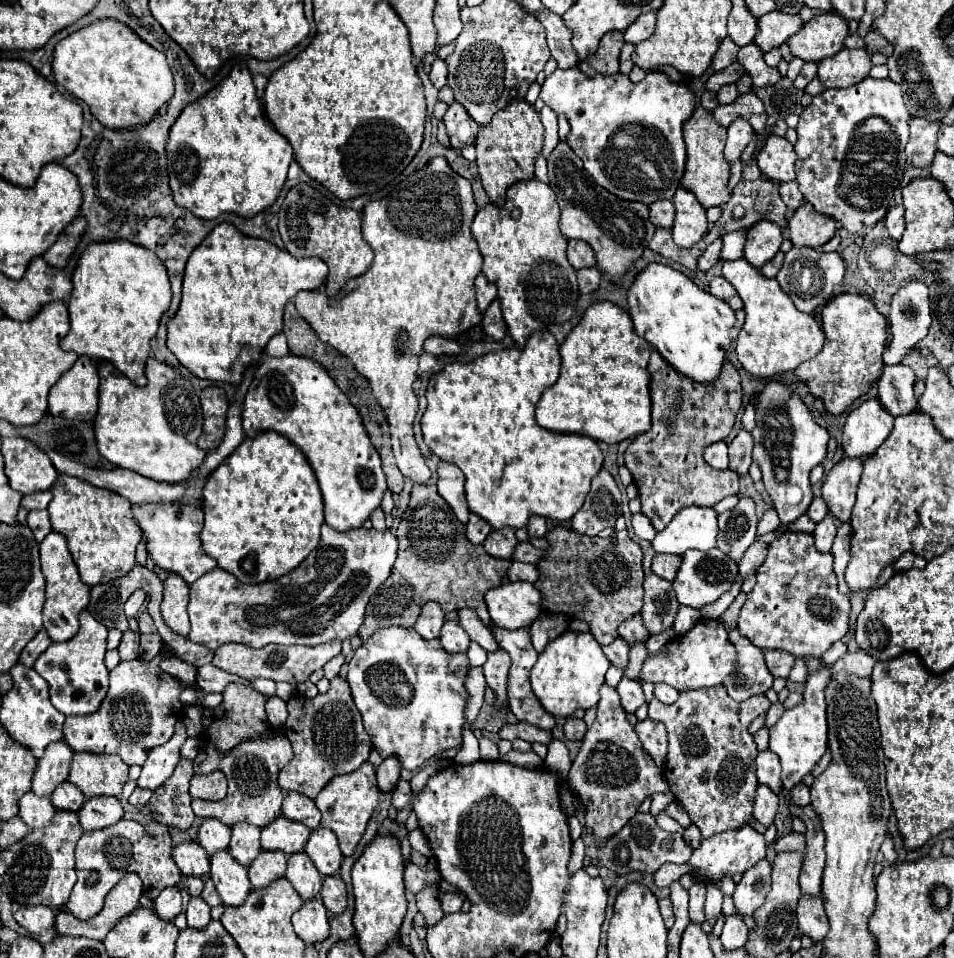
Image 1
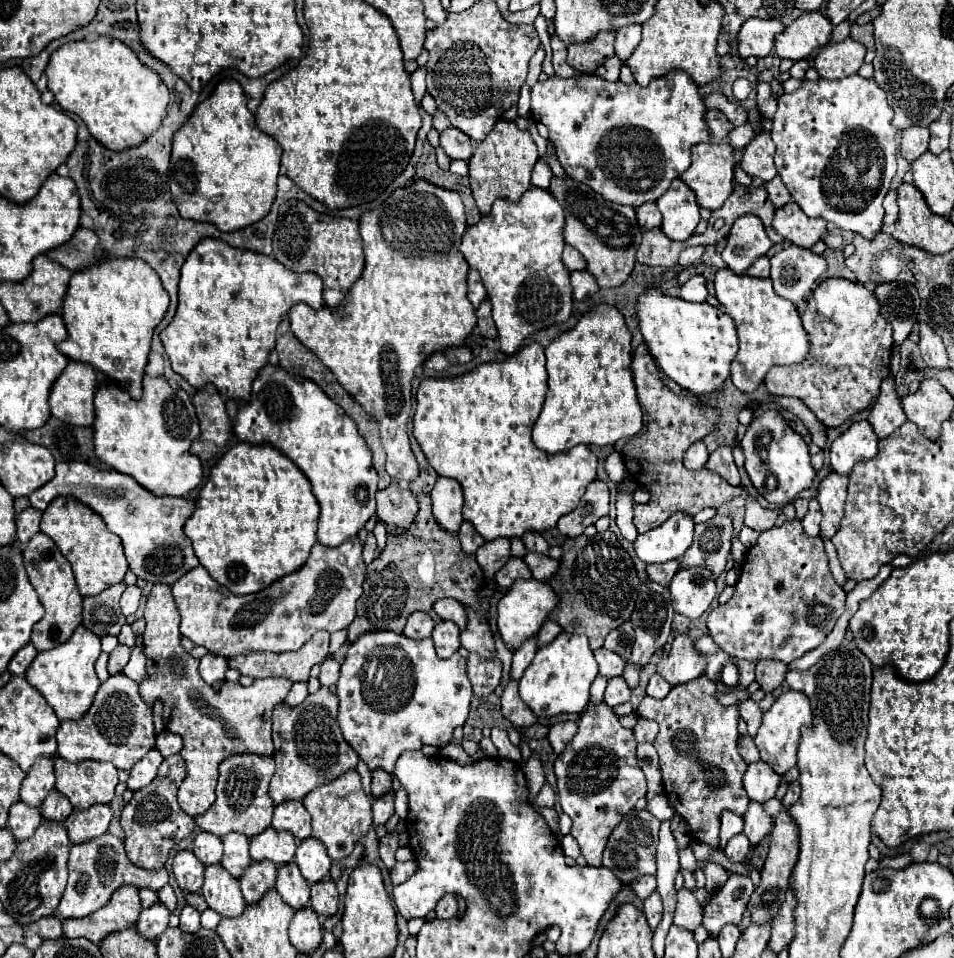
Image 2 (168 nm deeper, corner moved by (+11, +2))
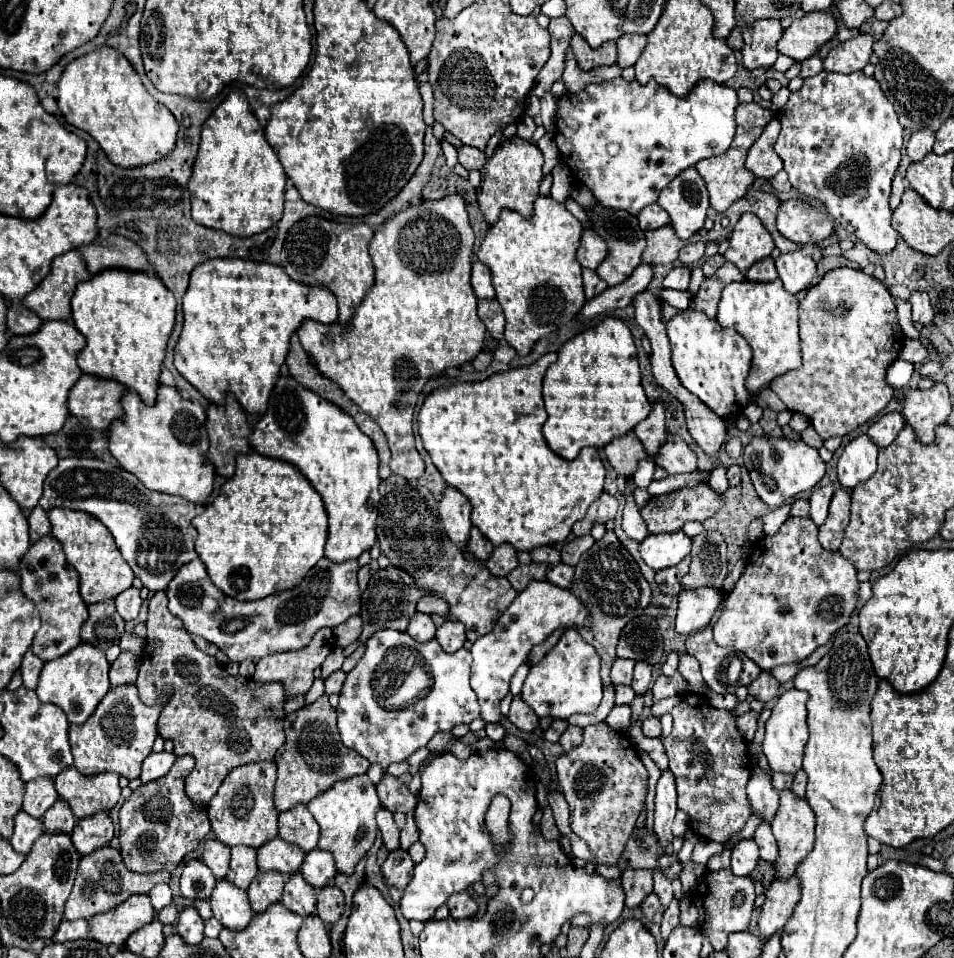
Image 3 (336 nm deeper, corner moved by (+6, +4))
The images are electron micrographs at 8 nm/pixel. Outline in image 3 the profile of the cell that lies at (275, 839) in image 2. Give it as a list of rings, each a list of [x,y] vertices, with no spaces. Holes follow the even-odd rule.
[[[274,838],[272,842],[266,842],[262,848],[258,848],[260,872],[276,870],[284,876],[292,876],[300,872],[302,860],[304,860],[304,852],[298,846],[284,842],[282,838]]]

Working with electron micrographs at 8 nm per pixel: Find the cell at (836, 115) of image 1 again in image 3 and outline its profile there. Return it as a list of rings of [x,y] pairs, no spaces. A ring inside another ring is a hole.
[[[822,70],[820,74],[806,78],[804,86],[790,94],[788,102],[778,112],[778,120],[782,122],[782,130],[774,144],[774,152],[782,158],[792,186],[802,194],[824,202],[828,214],[834,216],[850,234],[856,234],[870,250],[890,254],[896,248],[900,234],[890,226],[892,210],[888,206],[888,196],[894,172],[900,164],[904,128],[878,82],[862,72],[836,74]]]

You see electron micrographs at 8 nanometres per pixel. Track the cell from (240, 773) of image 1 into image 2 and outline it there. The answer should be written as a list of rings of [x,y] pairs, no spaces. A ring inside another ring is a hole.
[[[237,754],[229,756],[219,766],[219,784],[217,784],[217,800],[213,806],[193,816],[195,824],[211,832],[215,836],[225,836],[229,832],[241,832],[245,836],[261,834],[269,824],[273,816],[273,800],[269,800],[267,788],[269,780],[275,772],[275,758],[273,756],[257,756],[257,754]]]

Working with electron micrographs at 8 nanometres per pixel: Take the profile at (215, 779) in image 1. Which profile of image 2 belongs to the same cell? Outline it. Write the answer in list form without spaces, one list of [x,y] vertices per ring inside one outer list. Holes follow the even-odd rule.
[[[155,584],[151,588],[145,606],[145,620],[147,628],[143,634],[143,642],[149,682],[143,682],[139,686],[141,696],[149,704],[153,704],[155,700],[163,700],[165,728],[183,736],[181,756],[185,760],[187,776],[179,786],[177,800],[183,812],[195,816],[199,812],[205,812],[215,802],[217,768],[227,756],[241,752],[261,756],[273,754],[271,710],[275,704],[287,698],[293,684],[285,678],[265,678],[255,680],[249,688],[229,681],[225,681],[218,691],[207,686],[197,672],[199,660],[189,656],[179,644],[181,618],[173,600],[171,586],[167,584]]]

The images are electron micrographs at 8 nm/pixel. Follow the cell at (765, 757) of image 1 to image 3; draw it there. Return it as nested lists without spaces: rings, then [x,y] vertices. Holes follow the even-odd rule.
[[[752,766],[746,794],[752,812],[758,814],[764,822],[772,822],[778,810],[778,792],[772,788],[772,778],[764,774],[758,766]]]

